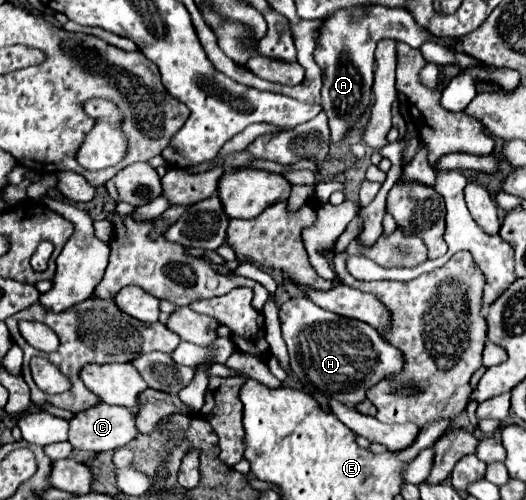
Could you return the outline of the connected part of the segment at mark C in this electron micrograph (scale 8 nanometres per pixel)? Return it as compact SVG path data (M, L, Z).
M98 402L96 406L76 412L72 420L68 420L68 442L78 448L78 450L88 450L88 452L102 452L102 450L114 450L118 446L128 444L132 438L138 436L136 424L134 424L134 414L130 408L124 406L108 406L104 402Z

